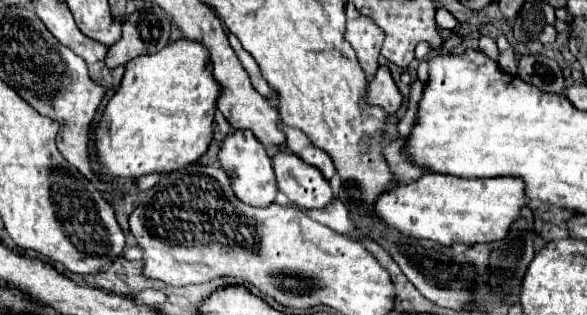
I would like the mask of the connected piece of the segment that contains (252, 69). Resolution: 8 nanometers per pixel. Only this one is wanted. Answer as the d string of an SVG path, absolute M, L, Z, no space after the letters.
M227 32L227 38L229 38L229 44L233 46L233 50L235 50L235 54L237 54L237 58L241 60L241 64L243 64L243 68L245 68L245 72L249 74L249 78L251 78L251 82L253 82L253 86L259 90L259 94L261 96L265 96L265 98L273 98L275 96L275 92L269 88L269 84L263 80L263 76L261 76L261 72L259 72L259 66L257 66L257 62L253 60L253 56L249 56L247 54L247 50L241 46L241 42L237 40L237 36L233 36L231 32Z

